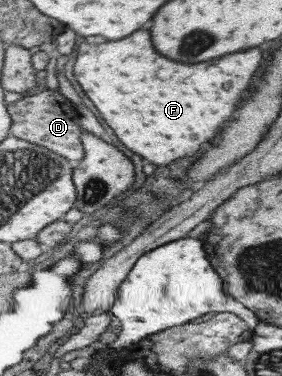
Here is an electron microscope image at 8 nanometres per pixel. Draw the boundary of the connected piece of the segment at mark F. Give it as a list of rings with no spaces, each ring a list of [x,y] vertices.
[[[136,31],[136,35],[130,35],[122,41],[108,41],[104,45],[80,45],[75,67],[82,89],[102,111],[106,123],[116,131],[122,143],[156,165],[172,165],[178,159],[196,155],[220,133],[220,129],[232,119],[232,115],[240,107],[242,95],[250,87],[262,61],[262,51],[256,47],[208,63],[182,65],[168,57],[162,57],[154,49],[150,31]]]

